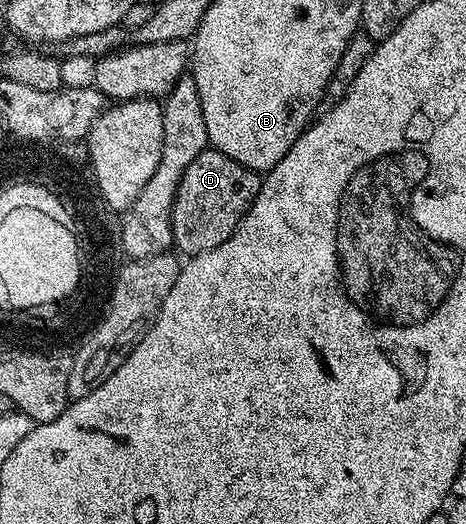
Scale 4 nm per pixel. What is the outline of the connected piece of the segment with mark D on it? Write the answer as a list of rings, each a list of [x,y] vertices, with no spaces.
[[[207,148],[195,156],[195,160],[187,164],[187,172],[183,172],[175,192],[171,212],[173,246],[185,256],[219,248],[219,244],[223,244],[223,240],[231,237],[240,226],[241,219],[259,192],[261,180],[262,175],[258,171],[231,160],[231,156],[223,156],[223,152],[218,150]]]

